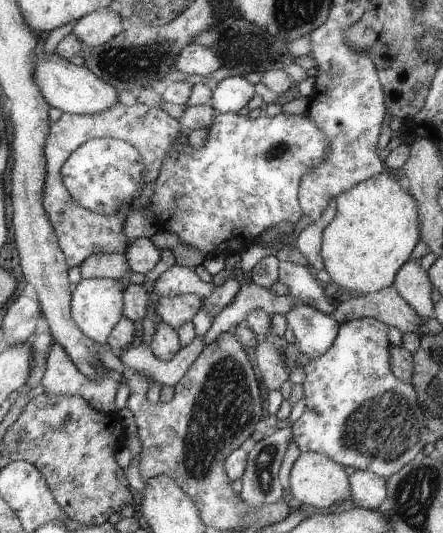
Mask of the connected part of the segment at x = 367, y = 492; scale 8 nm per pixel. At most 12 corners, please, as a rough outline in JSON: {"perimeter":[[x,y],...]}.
{"perimeter":[[371,472],[347,476],[349,500],[377,510],[387,498],[385,480]]}

